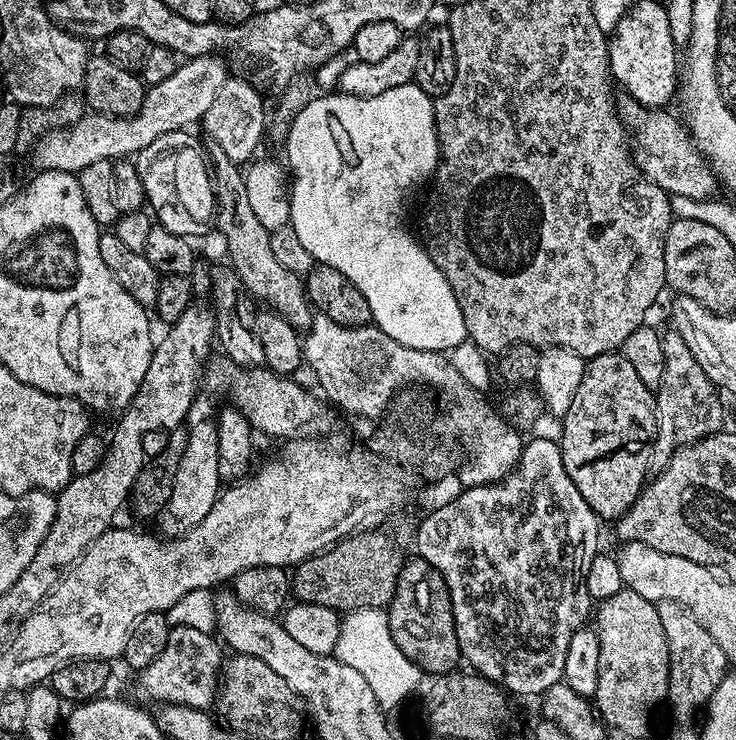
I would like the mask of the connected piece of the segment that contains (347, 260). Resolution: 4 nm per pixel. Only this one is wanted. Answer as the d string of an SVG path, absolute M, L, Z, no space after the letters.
M414 82L394 86L394 90L386 90L383 94L374 94L373 96L320 94L311 99L297 113L287 130L288 160L286 159L286 164L290 169L290 195L292 197L290 202L290 214L292 215L290 227L294 230L294 234L298 234L302 246L306 246L306 250L310 250L313 261L316 264L334 266L334 270L342 270L342 274L346 274L346 278L350 278L350 282L354 282L354 286L358 286L358 290L362 290L366 302L370 302L371 323L384 331L390 338L394 338L394 342L402 342L402 346L410 346L414 350L430 350L431 352L442 353L447 353L452 348L461 347L468 340L466 322L462 318L462 306L458 302L446 274L442 274L440 267L430 258L427 248L418 239L417 233L415 236L408 229L407 222L404 221L404 199L423 180L431 181L436 165L440 163L440 143L436 133L433 97L420 89Z

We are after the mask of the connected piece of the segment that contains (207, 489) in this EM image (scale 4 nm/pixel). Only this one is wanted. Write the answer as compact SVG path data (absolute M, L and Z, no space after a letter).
M211 419L200 420L188 428L186 450L182 450L182 458L178 462L178 474L174 474L174 490L170 490L166 515L163 517L164 528L169 532L167 535L175 538L198 526L198 522L202 522L206 514L210 514L210 506L214 506L221 491L216 425Z

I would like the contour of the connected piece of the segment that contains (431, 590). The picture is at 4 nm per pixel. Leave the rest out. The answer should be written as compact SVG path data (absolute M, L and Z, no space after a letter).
M418 555L405 559L398 576L398 586L394 590L394 598L386 611L390 634L398 650L402 650L402 654L406 654L410 662L418 665L421 673L446 673L453 671L461 663L450 592L442 574L434 570L430 562Z

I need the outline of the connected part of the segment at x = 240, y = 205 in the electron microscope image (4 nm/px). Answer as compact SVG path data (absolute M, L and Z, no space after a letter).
M213 147L210 152L211 178L213 184L213 194L216 196L216 207L214 224L220 227L220 232L224 235L224 240L228 243L228 252L232 255L231 267L240 278L240 283L257 301L265 300L273 311L277 312L282 318L286 318L296 329L304 330L311 325L314 319L314 309L308 298L308 289L305 281L297 273L286 270L278 258L274 258L274 250L270 250L270 238L272 233L269 228L262 226L258 222L257 215L254 214L250 206L250 198L246 195L246 182L241 165L235 164L222 150Z

